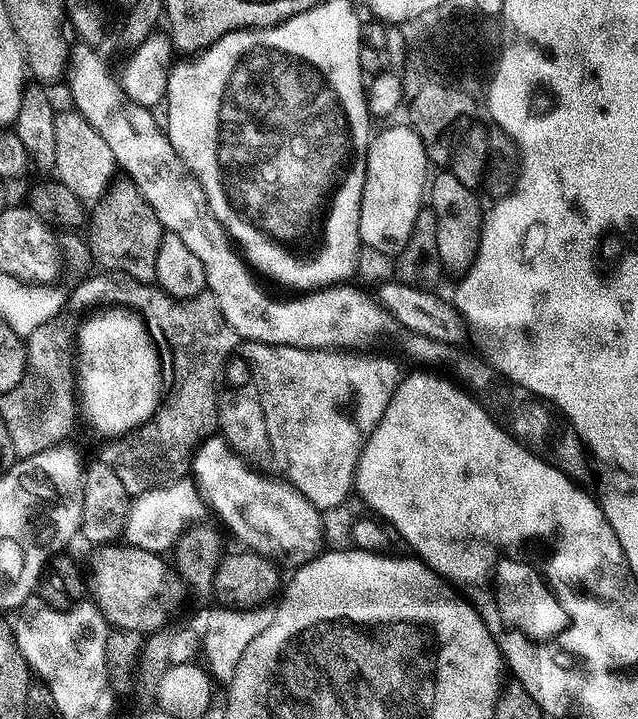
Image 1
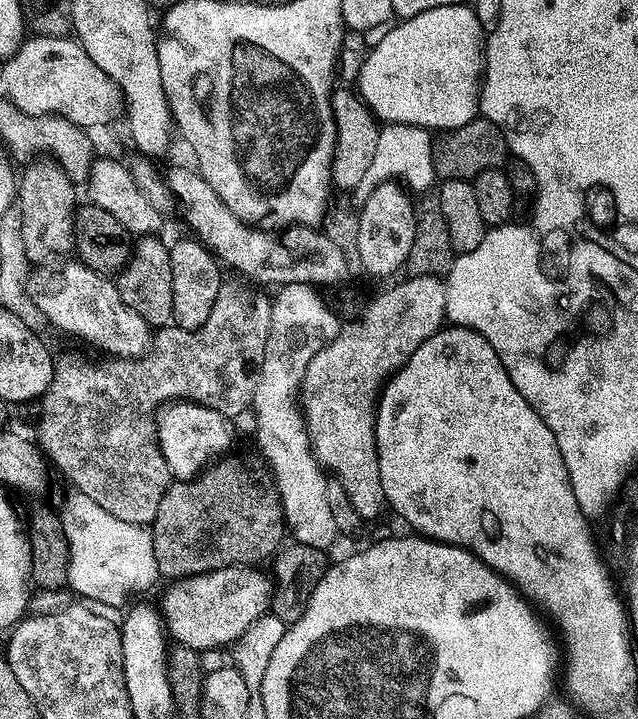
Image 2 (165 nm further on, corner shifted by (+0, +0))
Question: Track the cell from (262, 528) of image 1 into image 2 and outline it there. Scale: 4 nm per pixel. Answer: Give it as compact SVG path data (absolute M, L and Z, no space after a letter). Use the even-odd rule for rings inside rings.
M172 402L161 407L156 418L156 433L166 466L176 480L191 480L202 469L223 457L232 444L232 428L229 417L201 404Z

